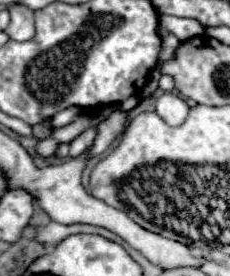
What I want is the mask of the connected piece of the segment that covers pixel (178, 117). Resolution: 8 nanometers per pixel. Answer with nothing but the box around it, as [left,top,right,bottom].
[155,94,189,126]

